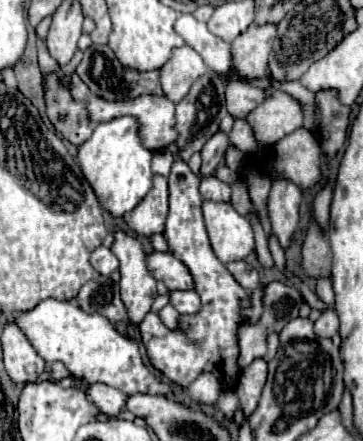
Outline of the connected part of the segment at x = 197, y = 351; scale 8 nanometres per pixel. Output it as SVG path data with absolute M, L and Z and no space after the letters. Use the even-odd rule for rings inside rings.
M174 161L170 171L170 211L164 237L168 241L170 253L180 259L194 277L194 291L198 293L202 307L198 313L180 315L176 329L164 327L156 313L148 313L140 323L140 335L152 367L172 383L188 387L198 375L214 373L222 389L232 389L240 377L238 327L244 323L240 301L250 299L250 293L236 283L226 265L218 261L210 247L200 209L202 197L198 193L198 185L200 177L194 175L186 163Z

